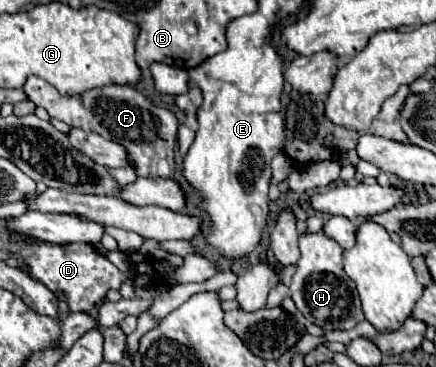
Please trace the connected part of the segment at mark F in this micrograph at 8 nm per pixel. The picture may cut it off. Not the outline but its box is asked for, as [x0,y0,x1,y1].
[23,76,179,176]

